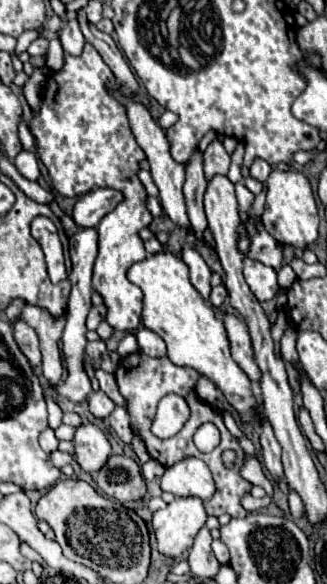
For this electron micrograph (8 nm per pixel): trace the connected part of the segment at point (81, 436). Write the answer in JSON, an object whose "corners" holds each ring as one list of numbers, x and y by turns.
{"corners":[[83,424,75,430,75,460,87,474,99,472,111,458,111,444,107,436,93,424]]}

